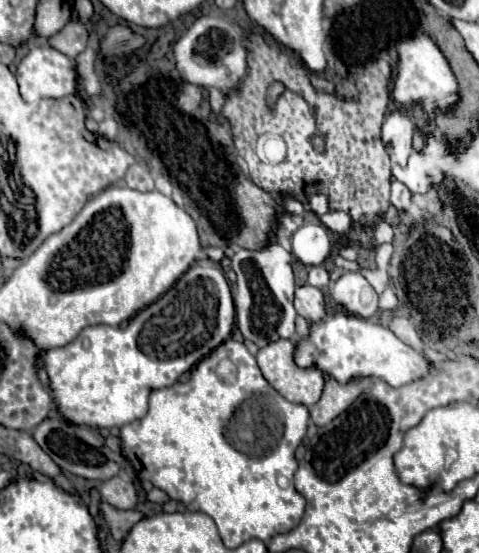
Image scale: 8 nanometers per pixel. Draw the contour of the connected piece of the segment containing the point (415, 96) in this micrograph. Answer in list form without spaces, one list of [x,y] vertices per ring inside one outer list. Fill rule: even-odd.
[[[417,35],[413,39],[401,41],[397,45],[397,53],[399,53],[399,63],[391,95],[395,97],[399,107],[409,109],[413,103],[419,103],[423,107],[423,113],[429,119],[433,119],[437,109],[449,111],[449,107],[459,101],[459,87],[455,75],[447,59],[439,51],[439,47],[433,43],[433,39],[429,39],[429,35]]]

